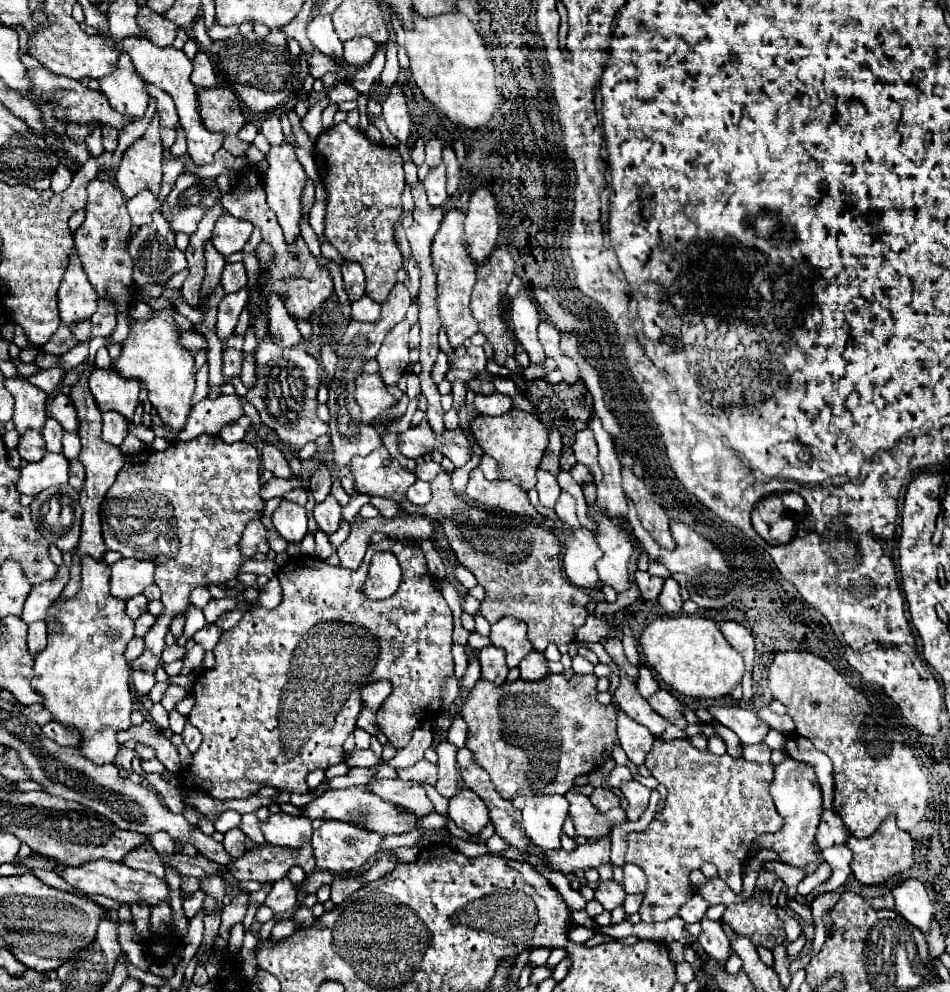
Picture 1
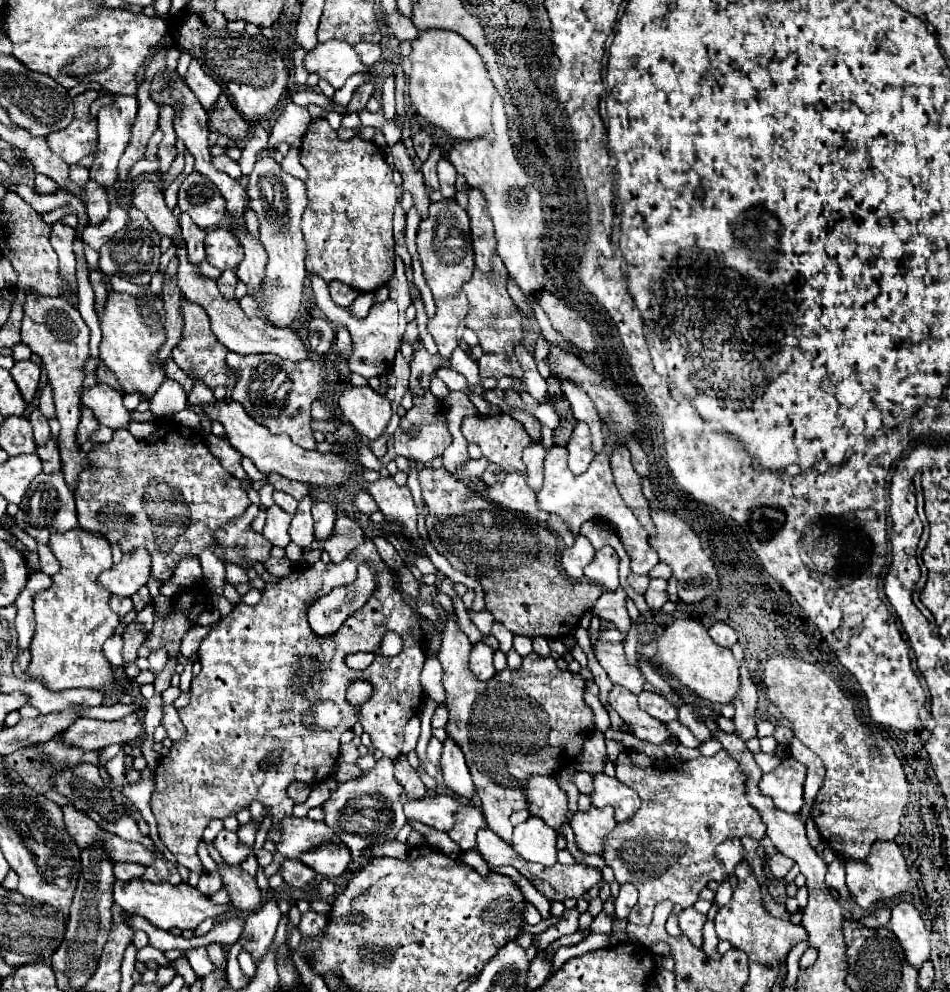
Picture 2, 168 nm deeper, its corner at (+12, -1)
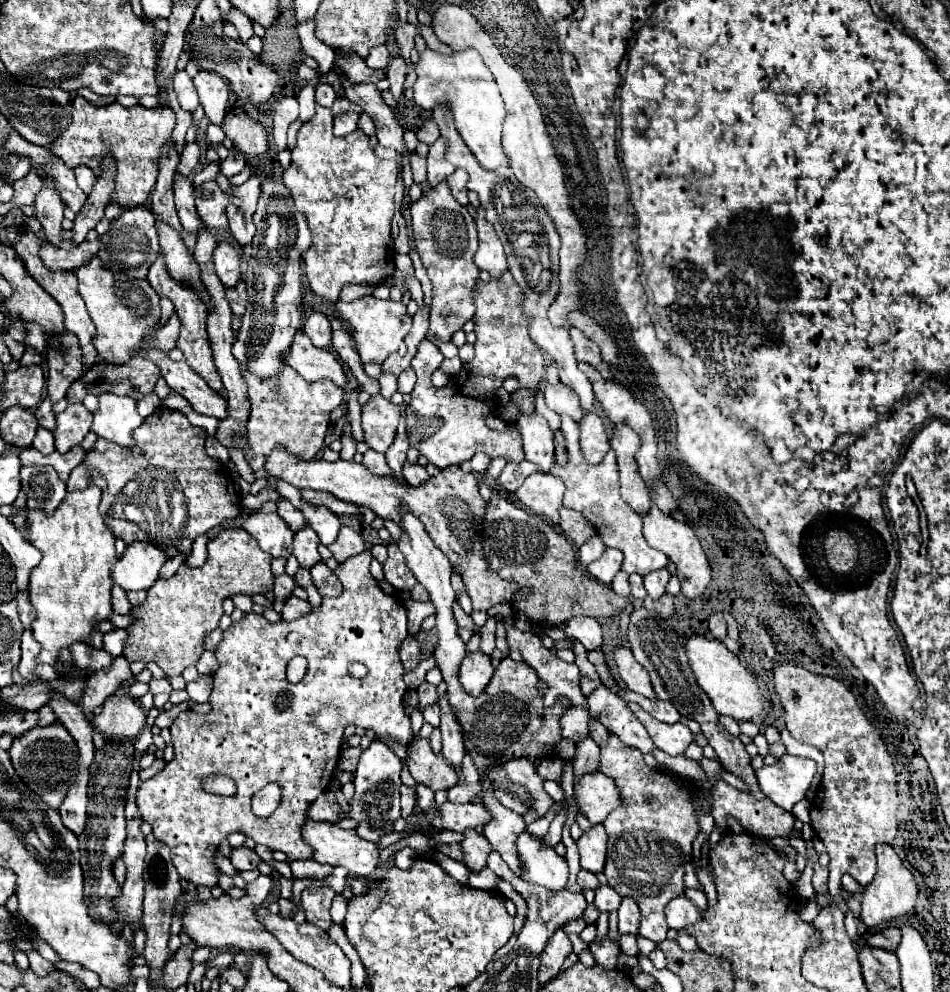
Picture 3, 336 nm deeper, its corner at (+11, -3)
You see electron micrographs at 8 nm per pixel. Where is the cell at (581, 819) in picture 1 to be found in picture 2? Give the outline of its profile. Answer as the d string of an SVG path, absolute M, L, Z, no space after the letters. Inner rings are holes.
M531 774L525 780L525 796L527 796L527 810L531 816L541 818L551 828L561 828L567 824L567 796L559 788L555 776L539 776Z

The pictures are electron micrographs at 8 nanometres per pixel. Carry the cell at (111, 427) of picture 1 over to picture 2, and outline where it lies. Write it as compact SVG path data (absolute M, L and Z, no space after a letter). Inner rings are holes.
M81 406L81 420L79 420L79 426L77 426L77 432L75 432L75 438L77 438L77 444L83 444L89 440L89 436L99 428L99 422L95 422L95 416L91 414L91 410L87 410L85 406Z

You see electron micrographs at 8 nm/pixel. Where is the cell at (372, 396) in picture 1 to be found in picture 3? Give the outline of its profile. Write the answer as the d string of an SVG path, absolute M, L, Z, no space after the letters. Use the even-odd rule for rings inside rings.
M380 394L372 396L362 406L362 430L366 444L376 452L386 452L396 436L400 422L400 408Z

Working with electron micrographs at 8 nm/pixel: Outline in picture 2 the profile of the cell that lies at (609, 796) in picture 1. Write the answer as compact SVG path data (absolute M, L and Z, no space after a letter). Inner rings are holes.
M591 806L587 812L577 812L571 820L571 828L579 850L585 854L603 854L605 836L615 828L615 824L611 810L595 810L595 806Z

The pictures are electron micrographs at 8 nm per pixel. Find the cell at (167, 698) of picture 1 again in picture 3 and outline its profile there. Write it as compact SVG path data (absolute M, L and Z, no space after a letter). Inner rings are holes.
M244 528L224 530L208 542L208 560L202 568L190 568L182 564L170 580L158 578L148 590L148 598L142 606L132 608L136 622L128 626L128 642L124 646L124 658L128 654L140 654L152 658L166 676L178 676L186 666L194 666L204 652L202 638L218 626L224 614L222 602L238 592L264 594L264 588L272 590L274 574L270 570L272 556L244 532Z

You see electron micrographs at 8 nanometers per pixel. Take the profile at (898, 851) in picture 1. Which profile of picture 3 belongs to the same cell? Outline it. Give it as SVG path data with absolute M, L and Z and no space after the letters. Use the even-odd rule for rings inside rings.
M878 844L876 846L876 856L878 856L878 872L874 876L874 880L864 888L862 892L862 922L868 924L868 928L878 926L882 920L888 918L896 918L902 916L906 912L910 912L916 904L916 882L914 876L910 874L910 870L902 864L902 860L898 858L898 854L894 852L894 848L890 844Z

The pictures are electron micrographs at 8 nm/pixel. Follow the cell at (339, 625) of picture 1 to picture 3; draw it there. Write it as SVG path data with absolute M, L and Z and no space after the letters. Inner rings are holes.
M370 550L352 556L352 560L340 564L334 574L344 586L338 598L324 596L318 608L312 608L306 616L292 622L268 622L262 614L248 612L240 622L234 622L224 630L224 638L214 650L218 670L214 672L214 688L210 694L212 710L208 714L182 712L170 726L174 758L162 772L140 784L136 804L142 818L152 826L152 834L160 842L168 842L172 862L178 874L194 884L216 886L218 868L212 866L212 854L218 844L228 838L230 832L240 830L250 836L256 844L264 844L272 850L282 850L290 860L312 858L312 848L304 844L300 826L306 822L306 808L314 802L332 782L342 750L344 728L362 726L372 730L378 738L392 738L402 746L412 740L410 718L404 710L404 696L408 692L404 684L404 666L400 660L400 644L408 638L406 630L406 608L400 600L386 594L376 578L370 574L372 554ZM292 656L304 656L308 670L298 684L288 682L286 666ZM350 662L362 662L368 666L364 678L352 678L348 674ZM224 774L236 782L234 796L218 796L204 790L202 782L206 776ZM268 782L276 782L282 788L282 802L276 812L268 818L254 816L250 810L252 794L264 788Z

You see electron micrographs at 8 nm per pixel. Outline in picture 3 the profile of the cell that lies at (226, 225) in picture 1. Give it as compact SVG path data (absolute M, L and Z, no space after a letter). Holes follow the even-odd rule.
M220 242L216 246L214 266L216 266L218 278L222 280L222 284L226 288L236 286L236 282L242 278L242 274L240 274L240 252L228 242Z

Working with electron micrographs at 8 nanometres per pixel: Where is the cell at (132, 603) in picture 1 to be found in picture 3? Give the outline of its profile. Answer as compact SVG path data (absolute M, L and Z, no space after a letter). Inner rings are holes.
M118 584L112 586L112 608L116 614L128 614L132 610L132 604L128 602L126 592Z

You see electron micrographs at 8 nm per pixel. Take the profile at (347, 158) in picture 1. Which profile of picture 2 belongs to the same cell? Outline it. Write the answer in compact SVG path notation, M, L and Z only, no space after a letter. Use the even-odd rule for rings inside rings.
M317 118L311 120L303 136L301 164L307 170L309 198L301 222L307 242L307 270L327 284L339 280L361 292L385 286L395 274L393 214L397 198L383 150L359 136L343 142L325 118Z

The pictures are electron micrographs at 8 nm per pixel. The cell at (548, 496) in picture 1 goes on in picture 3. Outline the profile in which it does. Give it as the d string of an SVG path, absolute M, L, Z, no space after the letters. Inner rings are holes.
M520 414L516 426L522 432L522 448L526 460L536 464L540 472L550 472L550 466L554 462L554 432L550 430L546 418L542 418L540 414Z

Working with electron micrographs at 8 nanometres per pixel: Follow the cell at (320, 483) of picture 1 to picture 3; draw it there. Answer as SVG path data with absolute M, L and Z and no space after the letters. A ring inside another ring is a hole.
M306 524L300 532L294 534L294 556L298 558L300 566L304 568L312 568L314 564L320 562L320 554L318 554L318 536L316 532L310 528L310 524Z

